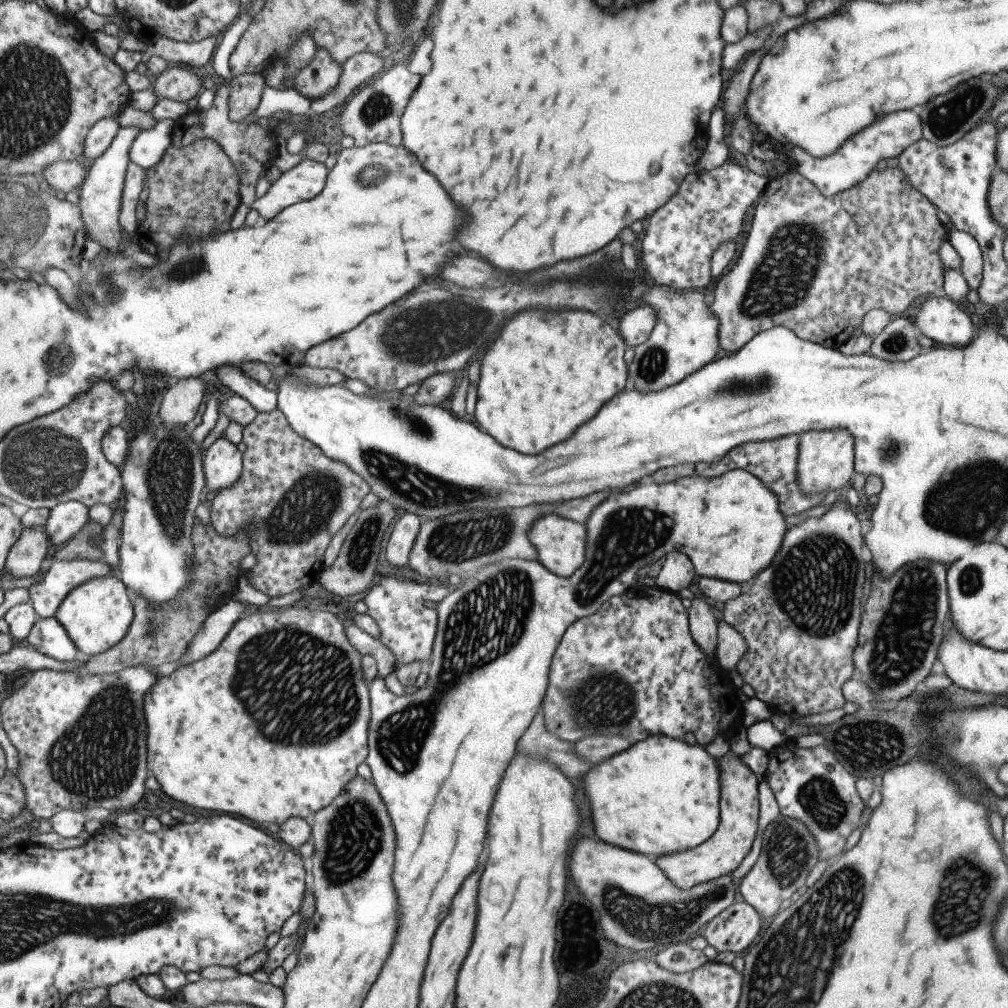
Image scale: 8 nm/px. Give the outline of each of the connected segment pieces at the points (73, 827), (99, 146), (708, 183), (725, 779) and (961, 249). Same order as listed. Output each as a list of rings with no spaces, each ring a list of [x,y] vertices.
[[[81,808],[81,810],[61,810],[50,819],[52,831],[63,838],[73,838],[83,830],[87,820],[100,820],[101,808]]]
[[[114,117],[102,118],[99,122],[96,122],[85,137],[82,161],[85,164],[90,164],[92,160],[99,158],[113,140],[113,136],[117,134],[119,128],[120,126]]]
[[[725,161],[719,168],[689,172],[671,198],[650,217],[645,218],[643,232],[637,243],[637,258],[654,284],[673,290],[699,290],[711,280],[710,258],[723,242],[734,242],[747,208],[763,194],[768,178],[759,176],[733,161]]]
[[[732,751],[717,758],[719,767],[719,824],[715,832],[705,842],[694,848],[677,852],[677,854],[663,854],[652,859],[655,866],[673,882],[677,890],[689,890],[693,886],[704,882],[714,881],[729,875],[751,850],[751,844],[757,836],[757,779],[753,772],[739,760],[739,755]]]
[[[954,228],[947,233],[947,238],[953,250],[959,255],[961,264],[959,264],[957,272],[962,274],[968,288],[977,289],[982,277],[982,258],[979,245],[970,234]]]

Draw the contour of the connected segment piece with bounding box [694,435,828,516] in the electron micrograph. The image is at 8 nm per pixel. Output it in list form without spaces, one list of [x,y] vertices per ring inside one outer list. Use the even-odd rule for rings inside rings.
[[[789,435],[769,441],[739,444],[726,452],[723,458],[719,458],[719,462],[695,463],[694,474],[701,476],[701,478],[715,478],[715,476],[721,476],[729,470],[746,470],[747,474],[753,474],[755,478],[759,479],[759,482],[763,483],[763,486],[767,486],[767,490],[771,490],[775,494],[779,512],[783,516],[801,514],[803,510],[819,504],[822,498],[828,499],[828,496],[824,494],[799,494],[799,486],[795,482],[795,460],[797,460],[798,446],[799,437]]]

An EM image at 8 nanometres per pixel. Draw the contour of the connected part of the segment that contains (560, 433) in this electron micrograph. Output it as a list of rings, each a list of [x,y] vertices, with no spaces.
[[[525,310],[525,312],[519,312],[517,316],[513,316],[499,332],[499,338],[491,344],[491,348],[487,350],[487,354],[481,358],[481,374],[479,374],[479,380],[476,384],[476,403],[473,412],[475,422],[479,430],[483,430],[485,434],[489,434],[497,444],[505,446],[505,448],[511,448],[517,452],[527,452],[527,454],[541,454],[545,448],[551,448],[553,444],[559,444],[563,442],[565,438],[569,438],[575,428],[579,428],[585,420],[593,418],[595,412],[607,404],[613,397],[617,396],[619,392],[623,390],[625,386],[626,372],[628,370],[626,362],[624,361],[625,343],[621,340],[621,337],[615,332],[614,328],[609,326],[604,318],[601,320],[601,316],[597,318],[595,314],[587,314],[587,312],[581,312],[581,310],[575,310],[575,312],[545,312],[545,310]]]

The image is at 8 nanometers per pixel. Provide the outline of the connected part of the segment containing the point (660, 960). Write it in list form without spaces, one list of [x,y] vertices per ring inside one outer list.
[[[676,942],[667,944],[655,954],[655,962],[671,972],[693,972],[707,962],[707,958],[700,950],[695,950],[689,943]]]

